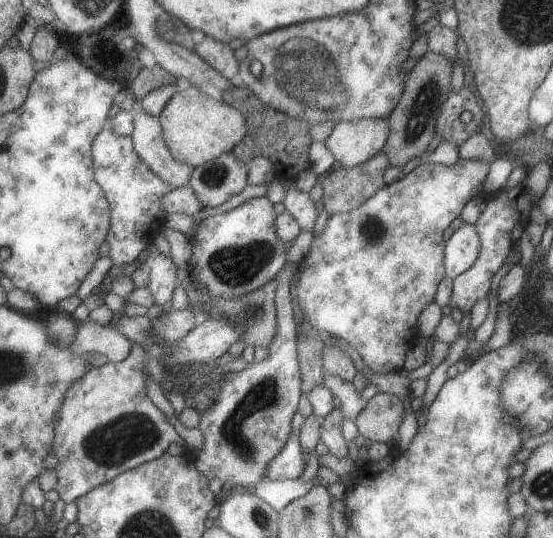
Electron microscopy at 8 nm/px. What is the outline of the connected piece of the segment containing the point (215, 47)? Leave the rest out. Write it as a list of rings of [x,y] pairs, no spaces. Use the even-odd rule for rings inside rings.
[[[206,36],[202,43],[195,45],[193,51],[226,79],[231,80],[239,73],[239,61],[234,55],[235,51],[226,43]]]

